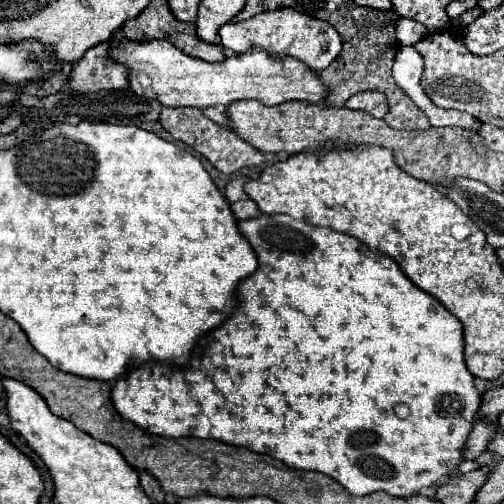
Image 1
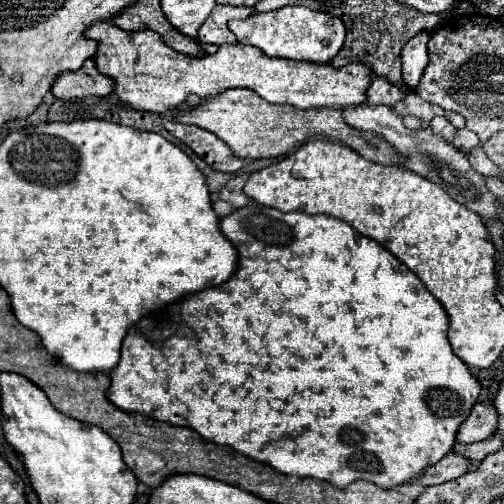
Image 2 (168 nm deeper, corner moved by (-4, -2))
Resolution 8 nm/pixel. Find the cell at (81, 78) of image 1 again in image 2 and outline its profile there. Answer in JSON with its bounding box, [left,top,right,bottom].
[52,60,114,98]

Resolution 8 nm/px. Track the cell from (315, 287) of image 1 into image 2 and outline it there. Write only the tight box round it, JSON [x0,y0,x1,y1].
[106,204,480,488]

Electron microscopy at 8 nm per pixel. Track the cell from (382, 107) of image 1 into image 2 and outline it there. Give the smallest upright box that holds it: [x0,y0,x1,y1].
[366,78,404,106]

